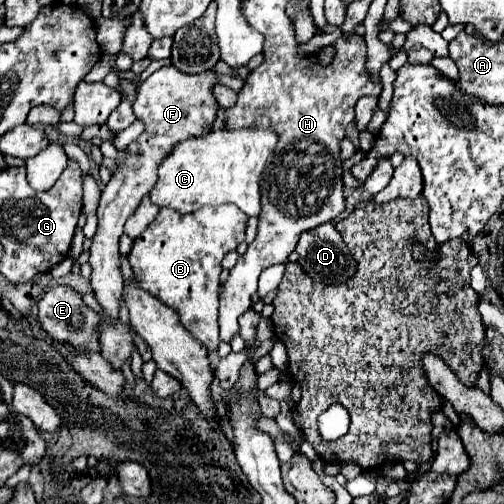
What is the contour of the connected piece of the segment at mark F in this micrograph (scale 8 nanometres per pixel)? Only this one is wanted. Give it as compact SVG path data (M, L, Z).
M169 65L169 67L161 67L159 71L155 71L151 77L147 77L141 83L137 99L133 103L135 117L145 123L145 131L133 143L129 143L125 161L119 165L117 173L111 177L111 181L103 189L103 195L97 207L99 227L91 239L93 245L89 251L91 253L89 263L93 267L91 285L95 291L95 297L101 303L101 307L107 311L107 315L113 319L113 325L105 325L105 323L99 325L101 355L115 369L121 369L123 361L131 359L131 351L133 351L131 333L119 321L119 303L117 303L123 291L123 279L119 271L119 237L123 235L123 225L133 215L141 199L153 189L159 161L163 161L163 157L179 141L207 135L211 131L211 125L219 109L219 103L213 97L215 85L219 85L219 79L213 69L201 75L187 75L187 73L173 69L173 65Z

